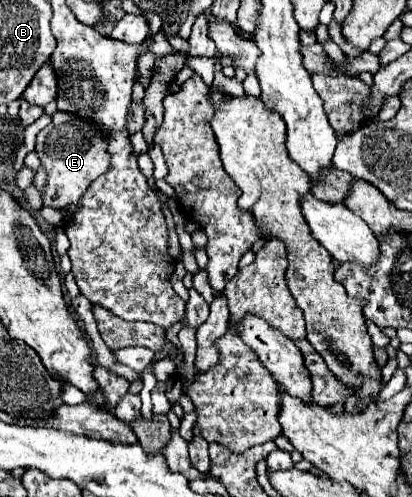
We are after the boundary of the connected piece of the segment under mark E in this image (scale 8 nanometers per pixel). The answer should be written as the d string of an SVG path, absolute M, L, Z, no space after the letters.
M55 112L49 126L45 126L37 136L37 156L47 170L47 186L43 194L43 206L65 208L77 204L85 190L95 178L111 168L111 154L107 152L109 140L107 130L87 122L85 118L71 112Z

